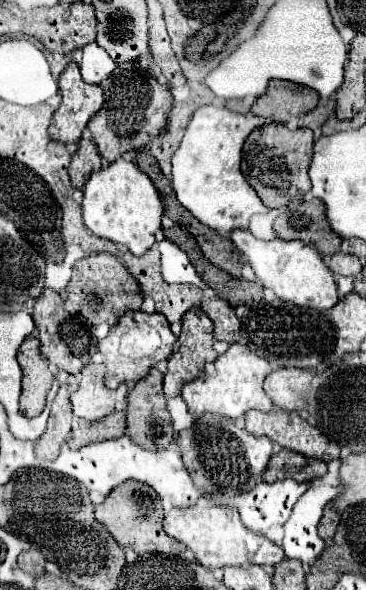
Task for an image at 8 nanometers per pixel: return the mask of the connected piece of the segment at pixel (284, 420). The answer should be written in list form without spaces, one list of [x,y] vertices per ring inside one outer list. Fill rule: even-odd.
[[[271,409],[269,413],[249,411],[249,413],[245,413],[245,429],[251,435],[265,435],[271,441],[279,443],[281,447],[297,451],[297,453],[303,453],[305,457],[313,457],[313,459],[321,459],[321,461],[331,461],[331,459],[339,457],[339,447],[335,443],[327,441],[317,427],[309,425],[295,411],[281,411],[281,409]]]

